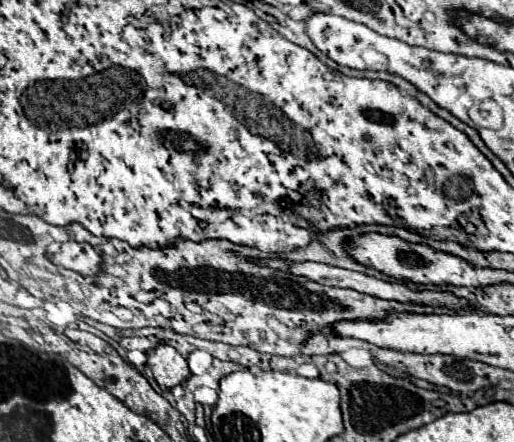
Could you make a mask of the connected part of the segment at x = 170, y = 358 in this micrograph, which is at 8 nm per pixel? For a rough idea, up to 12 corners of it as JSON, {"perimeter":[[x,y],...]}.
{"perimeter":[[171,345],[147,351],[147,365],[163,391],[191,377]]}

